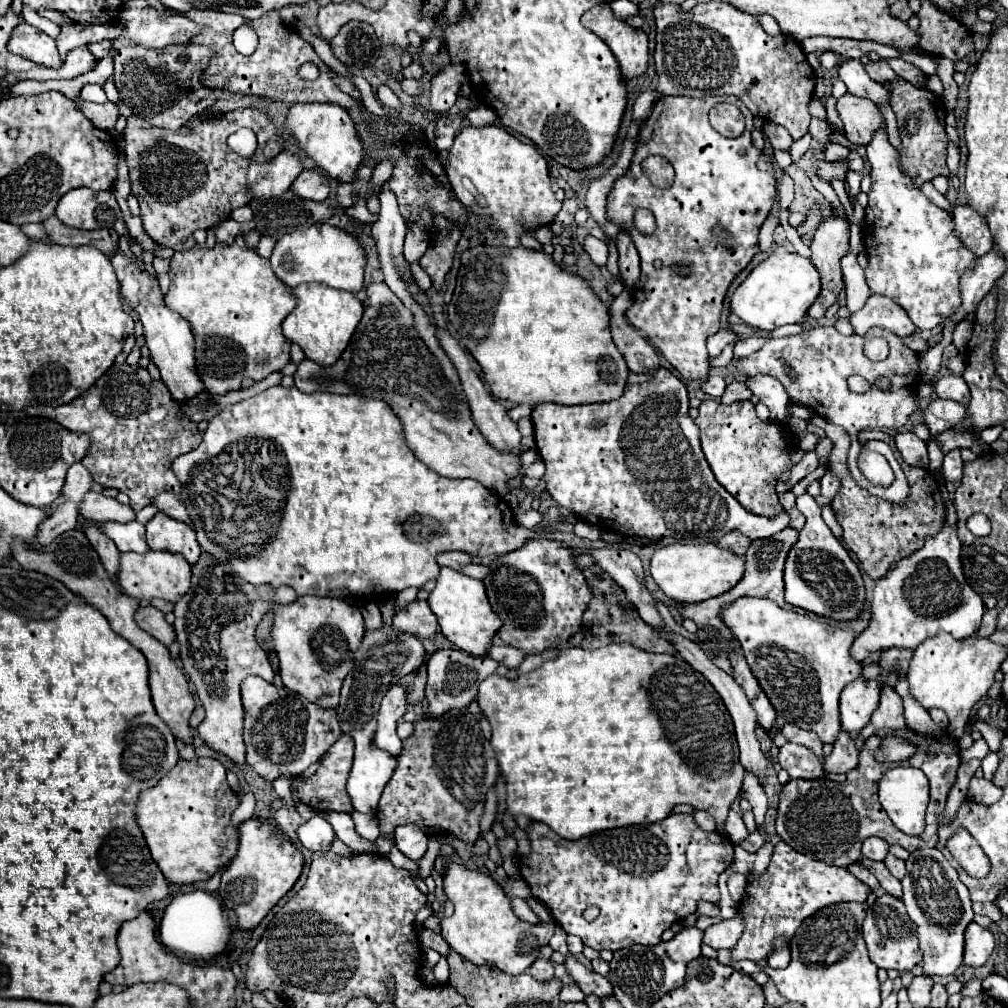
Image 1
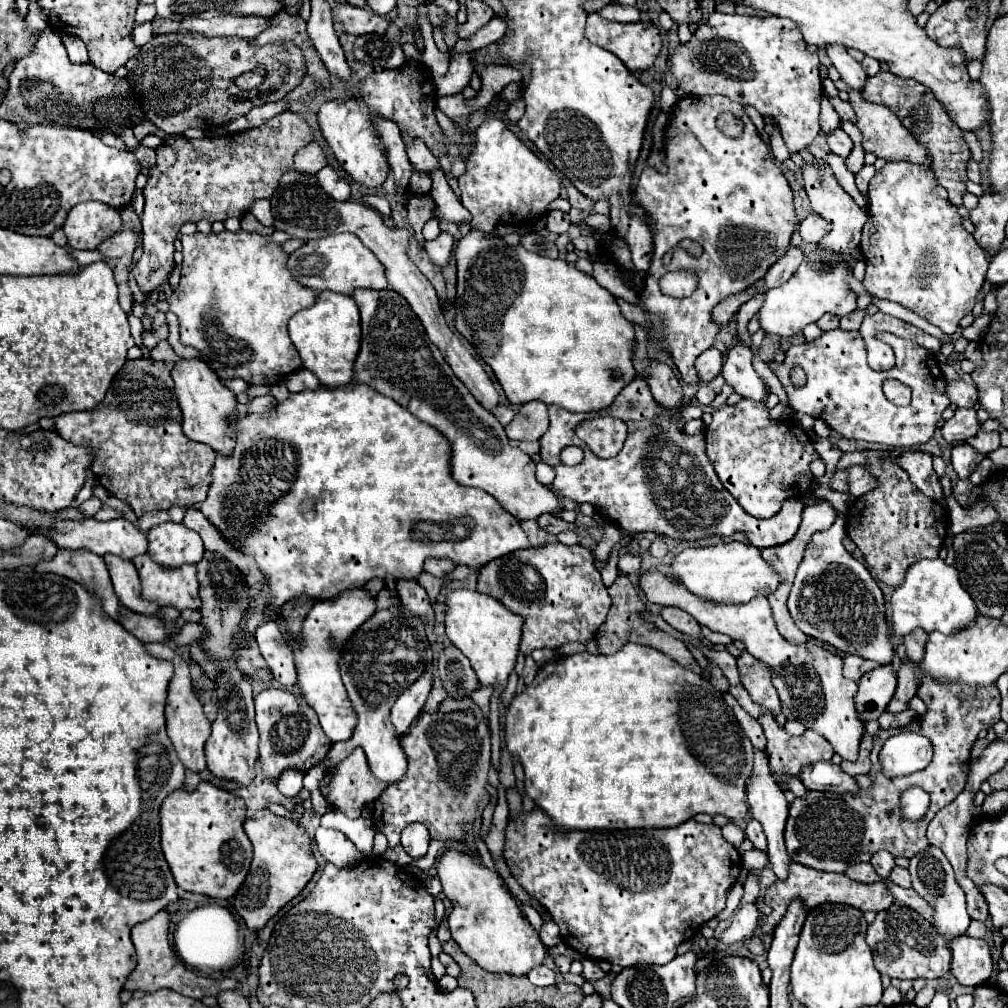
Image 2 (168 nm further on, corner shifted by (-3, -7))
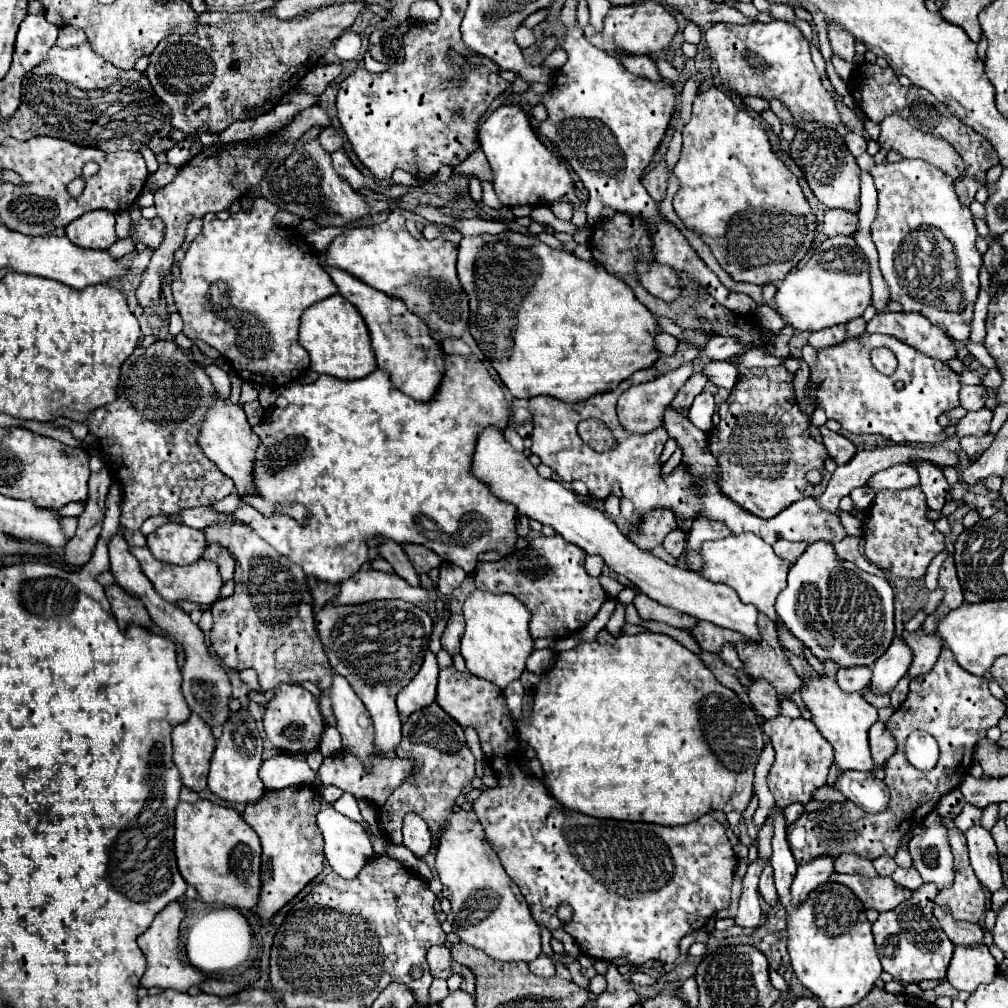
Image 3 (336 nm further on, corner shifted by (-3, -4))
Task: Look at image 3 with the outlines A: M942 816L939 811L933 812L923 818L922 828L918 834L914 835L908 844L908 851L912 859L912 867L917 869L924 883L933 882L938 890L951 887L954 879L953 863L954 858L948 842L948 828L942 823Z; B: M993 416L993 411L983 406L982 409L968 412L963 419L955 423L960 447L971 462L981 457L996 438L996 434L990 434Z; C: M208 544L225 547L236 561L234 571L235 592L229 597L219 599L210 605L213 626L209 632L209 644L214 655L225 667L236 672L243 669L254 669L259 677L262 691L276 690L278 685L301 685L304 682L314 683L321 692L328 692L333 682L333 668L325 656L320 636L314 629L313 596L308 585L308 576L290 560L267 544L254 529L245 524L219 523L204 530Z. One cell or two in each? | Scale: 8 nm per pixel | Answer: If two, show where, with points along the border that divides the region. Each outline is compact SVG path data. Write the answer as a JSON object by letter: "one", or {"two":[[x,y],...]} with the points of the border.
{"A":"one","B":{"two":[[989,434],[983,436],[967,434],[960,438]]},"C":"one"}

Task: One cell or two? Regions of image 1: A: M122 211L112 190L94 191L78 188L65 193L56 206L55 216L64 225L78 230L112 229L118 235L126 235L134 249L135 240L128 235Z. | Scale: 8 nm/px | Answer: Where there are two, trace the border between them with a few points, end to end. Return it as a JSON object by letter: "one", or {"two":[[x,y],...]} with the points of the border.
{"A":"one"}

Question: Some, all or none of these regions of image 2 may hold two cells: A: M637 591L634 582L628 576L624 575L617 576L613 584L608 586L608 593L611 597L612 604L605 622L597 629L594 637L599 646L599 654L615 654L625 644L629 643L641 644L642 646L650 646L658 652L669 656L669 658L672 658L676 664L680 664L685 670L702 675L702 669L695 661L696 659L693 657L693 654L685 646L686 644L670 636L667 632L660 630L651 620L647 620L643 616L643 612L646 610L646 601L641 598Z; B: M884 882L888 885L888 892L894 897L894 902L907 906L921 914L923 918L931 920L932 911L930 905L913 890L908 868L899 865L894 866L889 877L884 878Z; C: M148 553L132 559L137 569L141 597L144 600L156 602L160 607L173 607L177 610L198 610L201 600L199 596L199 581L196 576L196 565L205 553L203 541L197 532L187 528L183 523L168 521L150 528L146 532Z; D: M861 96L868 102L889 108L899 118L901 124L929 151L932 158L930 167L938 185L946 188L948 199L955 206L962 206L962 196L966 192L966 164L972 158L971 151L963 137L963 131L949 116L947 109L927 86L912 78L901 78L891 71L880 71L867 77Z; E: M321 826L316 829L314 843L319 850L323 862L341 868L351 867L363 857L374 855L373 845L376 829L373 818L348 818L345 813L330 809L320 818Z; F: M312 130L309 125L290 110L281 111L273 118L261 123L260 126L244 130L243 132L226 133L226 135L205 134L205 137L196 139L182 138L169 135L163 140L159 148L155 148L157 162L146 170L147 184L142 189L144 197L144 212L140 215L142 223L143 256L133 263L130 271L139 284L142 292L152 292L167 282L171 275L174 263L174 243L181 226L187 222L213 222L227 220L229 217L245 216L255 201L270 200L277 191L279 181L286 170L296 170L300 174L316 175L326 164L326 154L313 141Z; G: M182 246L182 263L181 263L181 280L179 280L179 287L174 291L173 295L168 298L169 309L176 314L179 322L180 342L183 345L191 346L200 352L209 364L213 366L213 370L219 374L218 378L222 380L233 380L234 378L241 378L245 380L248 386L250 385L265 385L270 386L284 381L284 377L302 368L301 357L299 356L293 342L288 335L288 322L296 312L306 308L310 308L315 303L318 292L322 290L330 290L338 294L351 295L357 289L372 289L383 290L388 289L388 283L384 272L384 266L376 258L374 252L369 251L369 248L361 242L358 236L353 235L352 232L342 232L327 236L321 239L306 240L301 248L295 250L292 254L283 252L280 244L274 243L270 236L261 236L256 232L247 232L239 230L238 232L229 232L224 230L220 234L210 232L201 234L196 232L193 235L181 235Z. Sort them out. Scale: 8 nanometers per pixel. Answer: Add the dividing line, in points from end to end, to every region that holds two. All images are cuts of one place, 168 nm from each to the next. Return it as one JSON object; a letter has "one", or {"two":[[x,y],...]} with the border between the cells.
{"A":"one","B":{"two":[[888,878],[901,887],[912,887]]},"C":{"two":[[149,553],[150,557],[161,565],[195,565]]},"D":"one","E":{"two":[[321,826],[338,829],[364,856]]},"F":{"two":[[312,141],[301,147],[294,154],[292,168]]},"G":{"two":[[288,254],[285,263],[286,269],[303,285],[318,291]]}}

